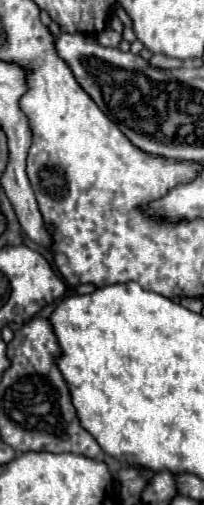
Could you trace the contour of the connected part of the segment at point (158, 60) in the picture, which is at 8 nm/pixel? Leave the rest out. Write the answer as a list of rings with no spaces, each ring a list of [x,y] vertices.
[[[152,54],[152,58],[148,62],[156,68],[180,68],[180,66],[184,66],[184,62],[174,62],[174,58],[166,58],[164,54]]]

